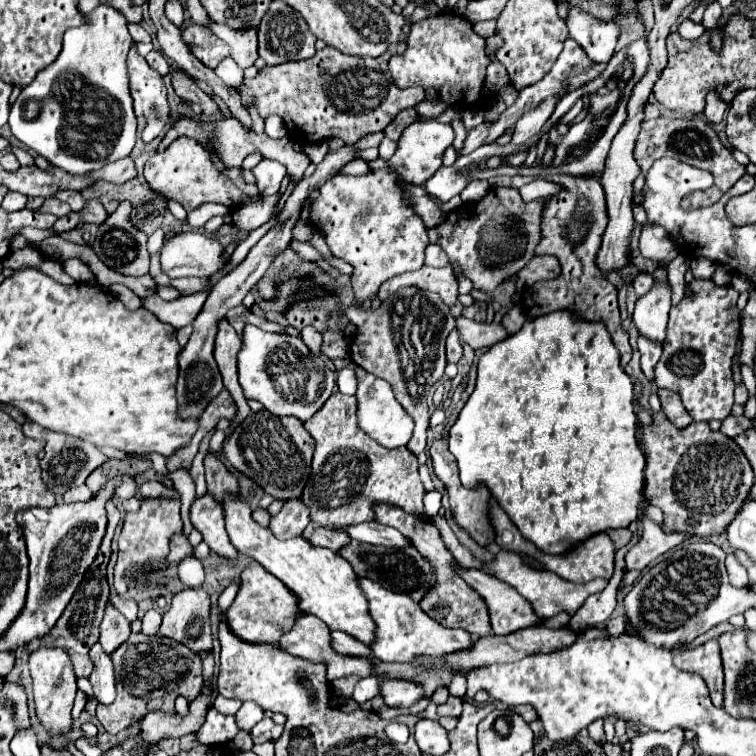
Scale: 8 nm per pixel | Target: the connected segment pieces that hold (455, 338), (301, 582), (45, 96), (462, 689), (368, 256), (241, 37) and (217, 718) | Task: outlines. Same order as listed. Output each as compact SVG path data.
M452 330L446 340L446 356L448 356L448 362L454 362L454 364L458 364L458 360L462 358L462 344L456 330Z
M226 496L222 508L226 514L226 530L236 550L256 560L270 574L274 574L298 598L298 608L304 610L304 614L318 616L330 630L346 632L366 646L376 640L376 624L368 612L368 600L350 562L344 562L344 558L328 548L308 546L308 540L304 540L302 536L284 542L274 538L268 528L262 528L252 520L250 506L242 498Z
M98 6L86 16L86 20L86 26L66 30L60 56L52 66L48 66L48 70L42 70L42 74L20 92L8 120L12 134L22 144L44 156L52 166L80 176L130 156L136 144L136 116L126 70L126 56L132 48L132 36L126 28L126 18L112 6Z
M456 674L448 688L450 695L462 698L467 690L466 677L462 674Z
M390 166L362 176L336 174L320 188L318 200L312 204L312 226L322 232L334 256L354 266L352 286L358 302L376 296L386 280L424 266L424 250L430 244L428 230L406 200L404 184Z
M210 22L210 30L230 46L230 56L236 60L236 64L240 68L248 68L256 62L256 58L258 58L256 30L236 34L234 30L228 30L228 26L220 26L216 22Z
M210 708L208 710L208 722L204 722L204 726L194 736L196 736L196 742L200 742L200 744L212 742L212 744L222 746L222 744L234 740L238 730L240 728L238 728L234 716L224 716L218 710Z

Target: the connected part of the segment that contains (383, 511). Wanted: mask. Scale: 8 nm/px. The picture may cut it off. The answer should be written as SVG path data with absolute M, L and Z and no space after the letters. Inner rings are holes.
M376 504L376 506L372 506L372 510L374 510L374 520L376 522L396 528L404 538L408 538L408 542L420 552L420 556L426 558L430 562L430 566L434 568L436 584L420 600L420 608L430 618L434 618L436 622L440 622L446 628L464 628L474 638L488 636L492 632L490 616L488 616L488 606L486 606L484 598L476 590L472 590L466 584L466 580L458 574L458 570L456 570L458 562L448 552L448 548L446 548L446 544L444 544L444 540L440 536L440 530L430 522L430 518L428 516L418 516L418 514L406 514L402 508L390 506L390 504Z

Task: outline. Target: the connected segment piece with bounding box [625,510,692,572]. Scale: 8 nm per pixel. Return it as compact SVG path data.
M642 510L642 522L644 530L640 540L626 552L626 572L630 570L644 570L652 560L662 556L664 552L672 550L674 546L682 544L684 540L690 540L692 534L682 532L664 532L662 522L650 520Z

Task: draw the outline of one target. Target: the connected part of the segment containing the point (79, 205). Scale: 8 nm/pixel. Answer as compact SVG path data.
M62 190L60 194L58 194L58 198L62 200L62 202L68 202L70 204L70 208L72 208L72 212L80 212L80 210L84 210L84 206L86 206L86 200L82 198L82 194L80 192L74 192L74 190Z

